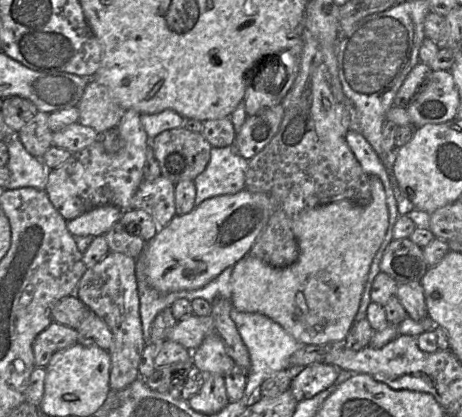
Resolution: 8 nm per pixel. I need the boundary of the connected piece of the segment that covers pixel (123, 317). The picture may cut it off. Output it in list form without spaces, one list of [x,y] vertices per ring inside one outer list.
[[[110,251],[95,265],[85,269],[74,292],[90,311],[106,323],[112,333],[112,343],[108,350],[111,359],[111,390],[122,390],[139,377],[138,364],[146,344],[139,314],[135,261],[125,254]]]

